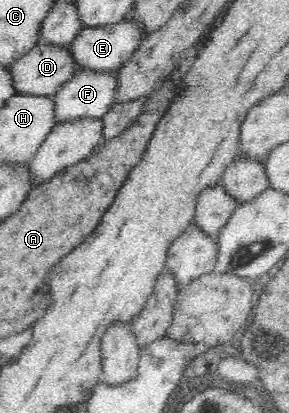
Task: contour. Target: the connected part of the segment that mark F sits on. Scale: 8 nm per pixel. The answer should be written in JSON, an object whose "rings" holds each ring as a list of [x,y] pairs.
{"rings":[[[76,71],[52,95],[53,123],[101,118],[113,103],[116,84],[113,72]]]}

